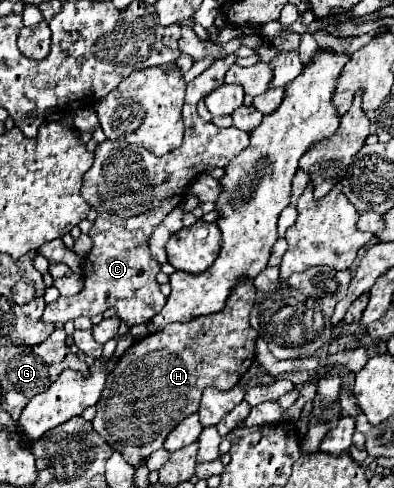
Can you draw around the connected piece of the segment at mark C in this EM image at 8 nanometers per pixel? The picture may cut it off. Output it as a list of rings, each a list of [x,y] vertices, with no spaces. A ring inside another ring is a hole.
[[[236,55],[226,59],[218,59],[210,69],[206,69],[200,77],[188,83],[186,103],[182,109],[184,115],[184,143],[182,147],[156,157],[144,147],[130,145],[126,141],[104,141],[96,147],[96,159],[92,169],[84,175],[82,197],[88,205],[94,205],[98,217],[90,229],[90,239],[94,243],[90,255],[84,261],[84,289],[70,299],[70,305],[46,305],[44,323],[66,323],[76,319],[76,315],[104,313],[114,307],[118,317],[126,321],[130,327],[138,323],[148,323],[162,307],[166,305],[166,297],[160,291],[156,275],[160,273],[160,265],[150,255],[148,239],[152,231],[162,223],[162,219],[182,203],[186,185],[196,179],[196,175],[204,173],[210,163],[214,167],[226,167],[230,159],[234,159],[240,151],[248,147],[248,133],[236,127],[220,129],[212,123],[200,119],[196,111],[196,103],[204,97],[206,91],[212,91],[224,83],[224,73],[230,65],[234,65]],[[98,297],[98,311],[94,309],[94,299]]]

